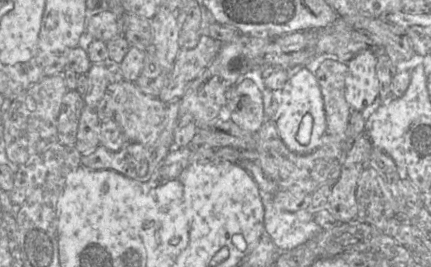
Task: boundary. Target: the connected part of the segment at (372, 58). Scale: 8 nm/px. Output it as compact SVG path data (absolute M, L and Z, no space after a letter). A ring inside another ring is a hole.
M363 50L347 63L345 98L351 111L362 112L379 94L376 50Z

